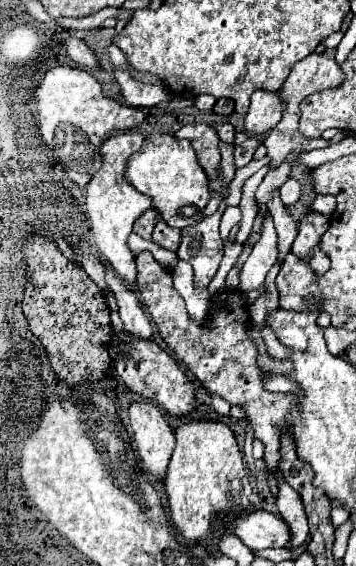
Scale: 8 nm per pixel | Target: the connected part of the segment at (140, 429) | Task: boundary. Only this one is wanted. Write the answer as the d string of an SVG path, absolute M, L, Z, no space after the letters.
M137 400L137 402L131 402L131 406L129 406L129 420L131 420L133 436L135 436L137 458L143 460L145 470L161 482L163 476L165 476L165 466L167 466L167 462L173 454L173 446L175 446L173 428L167 422L165 412L151 400Z

